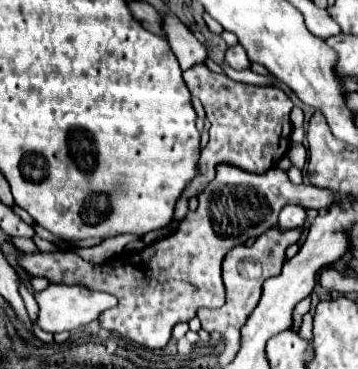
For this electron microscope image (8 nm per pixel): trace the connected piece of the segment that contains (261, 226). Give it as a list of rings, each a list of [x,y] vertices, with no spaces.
[[[220,165],[216,167],[216,179],[200,193],[198,209],[182,219],[178,231],[141,251],[122,253],[104,263],[84,261],[74,251],[20,251],[18,265],[30,277],[44,277],[50,283],[84,283],[84,287],[92,287],[92,291],[116,295],[118,305],[100,313],[100,327],[116,331],[142,347],[162,349],[170,341],[176,323],[188,323],[200,307],[220,307],[224,303],[220,265],[232,247],[272,229],[284,205],[326,209],[336,199],[338,197],[326,189],[294,185],[280,167],[256,175],[234,165]]]

